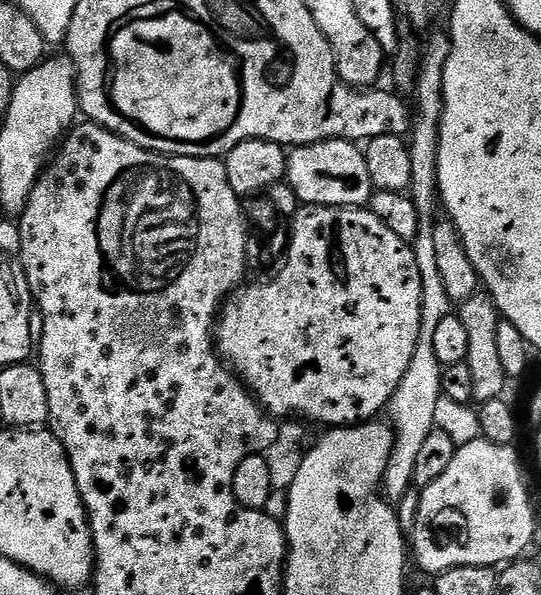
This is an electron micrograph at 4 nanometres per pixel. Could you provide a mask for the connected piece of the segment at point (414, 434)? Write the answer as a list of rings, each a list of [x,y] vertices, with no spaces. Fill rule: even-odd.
[[[442,33],[442,35],[434,35],[431,37],[427,43],[424,43],[424,46],[421,48],[421,63],[418,69],[418,79],[415,81],[415,87],[413,91],[413,98],[418,98],[418,111],[417,107],[416,110],[413,112],[412,115],[412,130],[409,132],[408,135],[408,146],[411,155],[411,181],[410,186],[408,188],[408,194],[411,199],[413,199],[414,204],[416,205],[416,209],[420,215],[420,229],[418,230],[418,236],[413,241],[413,249],[414,249],[414,256],[416,257],[416,269],[420,269],[420,285],[422,286],[422,308],[420,309],[420,337],[416,341],[416,353],[412,353],[412,362],[408,365],[407,371],[404,372],[404,377],[400,381],[400,385],[396,389],[396,393],[392,398],[390,398],[390,402],[388,404],[388,422],[391,427],[394,428],[394,448],[392,449],[392,453],[390,454],[390,460],[388,461],[388,465],[386,466],[386,476],[382,479],[382,487],[384,488],[384,495],[387,500],[391,504],[398,505],[398,502],[401,501],[402,498],[405,497],[409,491],[412,491],[412,484],[414,482],[414,470],[416,469],[416,456],[420,453],[421,446],[424,445],[425,438],[428,437],[428,433],[432,433],[436,428],[434,426],[434,422],[436,421],[436,401],[440,401],[442,399],[442,363],[440,361],[436,361],[436,352],[434,350],[434,346],[432,346],[432,340],[436,333],[436,328],[440,326],[440,321],[444,321],[444,317],[448,317],[452,314],[452,304],[450,298],[448,297],[448,293],[444,289],[444,281],[440,278],[440,268],[436,265],[436,245],[432,242],[432,233],[434,232],[434,225],[436,222],[436,214],[434,215],[434,207],[436,211],[436,204],[439,202],[438,198],[438,125],[442,120],[442,109],[444,107],[444,65],[448,61],[448,53],[450,52],[450,36],[449,34]]]

